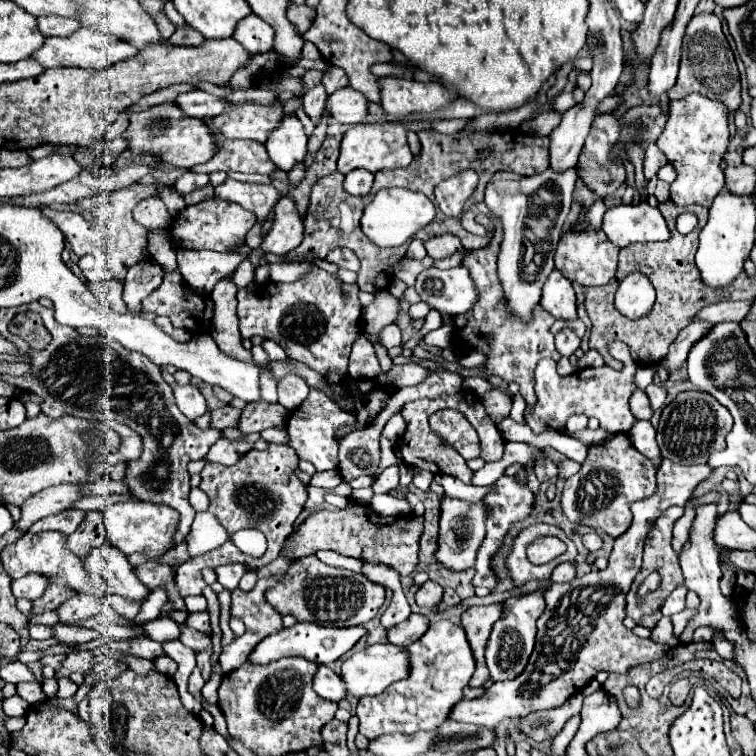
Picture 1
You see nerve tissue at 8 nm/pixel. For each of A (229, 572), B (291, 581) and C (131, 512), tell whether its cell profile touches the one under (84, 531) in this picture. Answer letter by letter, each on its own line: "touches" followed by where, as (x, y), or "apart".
A: apart
B: apart
C: touches (107, 535)

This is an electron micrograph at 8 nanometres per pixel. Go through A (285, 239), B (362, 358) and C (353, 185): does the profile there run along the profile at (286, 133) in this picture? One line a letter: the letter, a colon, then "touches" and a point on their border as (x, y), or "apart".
A: apart
B: apart
C: apart

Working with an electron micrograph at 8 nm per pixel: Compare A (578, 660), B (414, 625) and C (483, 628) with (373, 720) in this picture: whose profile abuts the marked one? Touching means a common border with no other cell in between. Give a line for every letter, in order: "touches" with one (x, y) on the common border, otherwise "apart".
A: touches (453, 707)
B: touches (421, 636)
C: touches (471, 649)

